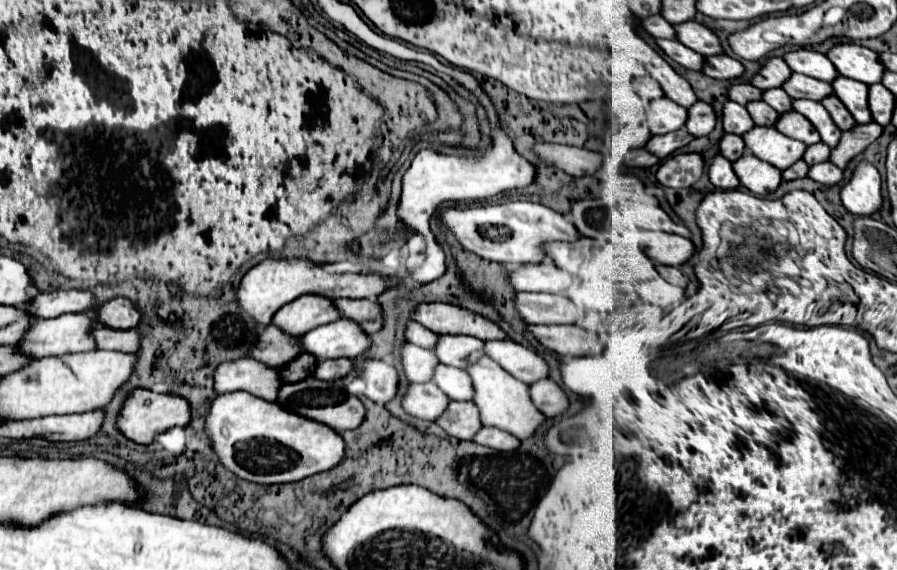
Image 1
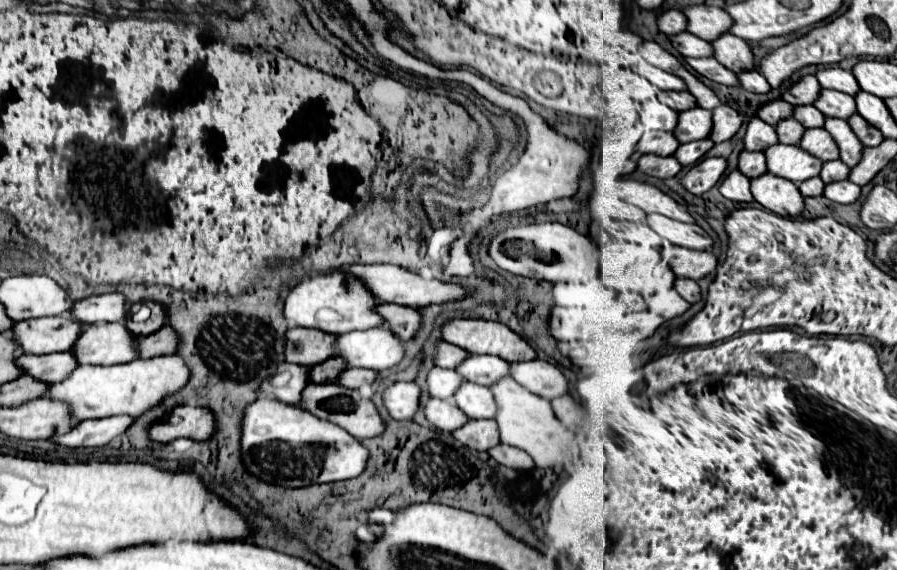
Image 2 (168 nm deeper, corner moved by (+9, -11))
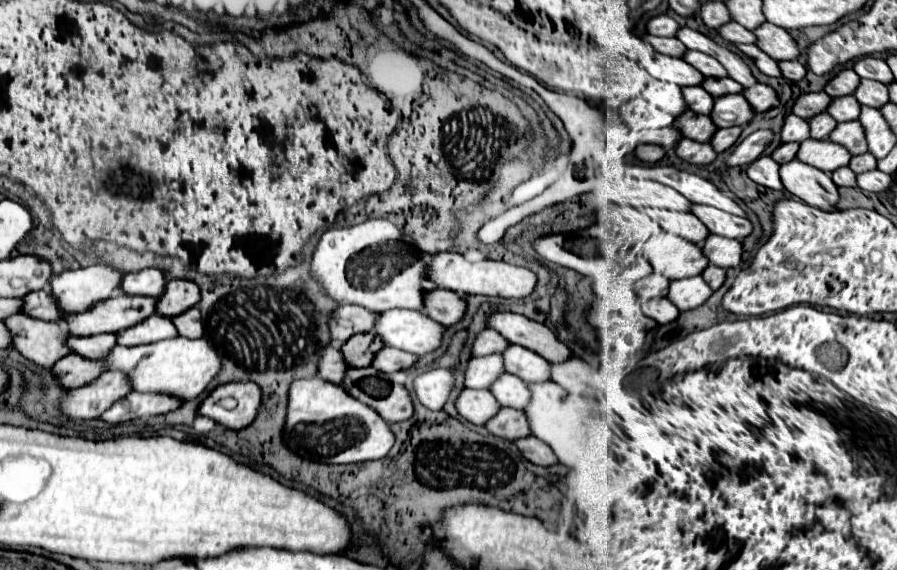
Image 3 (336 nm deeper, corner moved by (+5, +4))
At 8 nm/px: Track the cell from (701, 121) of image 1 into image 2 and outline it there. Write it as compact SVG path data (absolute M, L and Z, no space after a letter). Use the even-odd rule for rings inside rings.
M719 106L713 108L713 132L709 132L709 140L713 142L723 142L729 140L745 122L743 116L737 114L731 106Z

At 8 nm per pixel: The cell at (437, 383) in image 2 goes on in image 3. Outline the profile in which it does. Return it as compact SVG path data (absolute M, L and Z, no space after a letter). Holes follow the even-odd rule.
M501 355L473 357L465 369L465 387L489 389L489 385L493 385L493 381L501 377L501 373L505 373Z

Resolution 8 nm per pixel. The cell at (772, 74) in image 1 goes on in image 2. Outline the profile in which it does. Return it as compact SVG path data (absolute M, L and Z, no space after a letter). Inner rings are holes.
M801 76L795 80L787 90L781 92L781 100L789 104L811 104L817 98L817 92L821 90L815 76Z

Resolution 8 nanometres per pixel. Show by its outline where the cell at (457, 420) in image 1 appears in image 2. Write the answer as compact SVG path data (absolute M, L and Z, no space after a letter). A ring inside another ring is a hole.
M467 420L463 428L453 430L453 438L463 442L471 450L489 450L493 444L499 444L497 424L493 420Z

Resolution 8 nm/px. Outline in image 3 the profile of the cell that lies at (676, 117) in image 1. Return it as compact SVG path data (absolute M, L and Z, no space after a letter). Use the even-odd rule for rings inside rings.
M725 95L715 99L715 107L711 119L717 127L733 127L733 125L747 125L755 117L753 107L745 101L743 95Z

